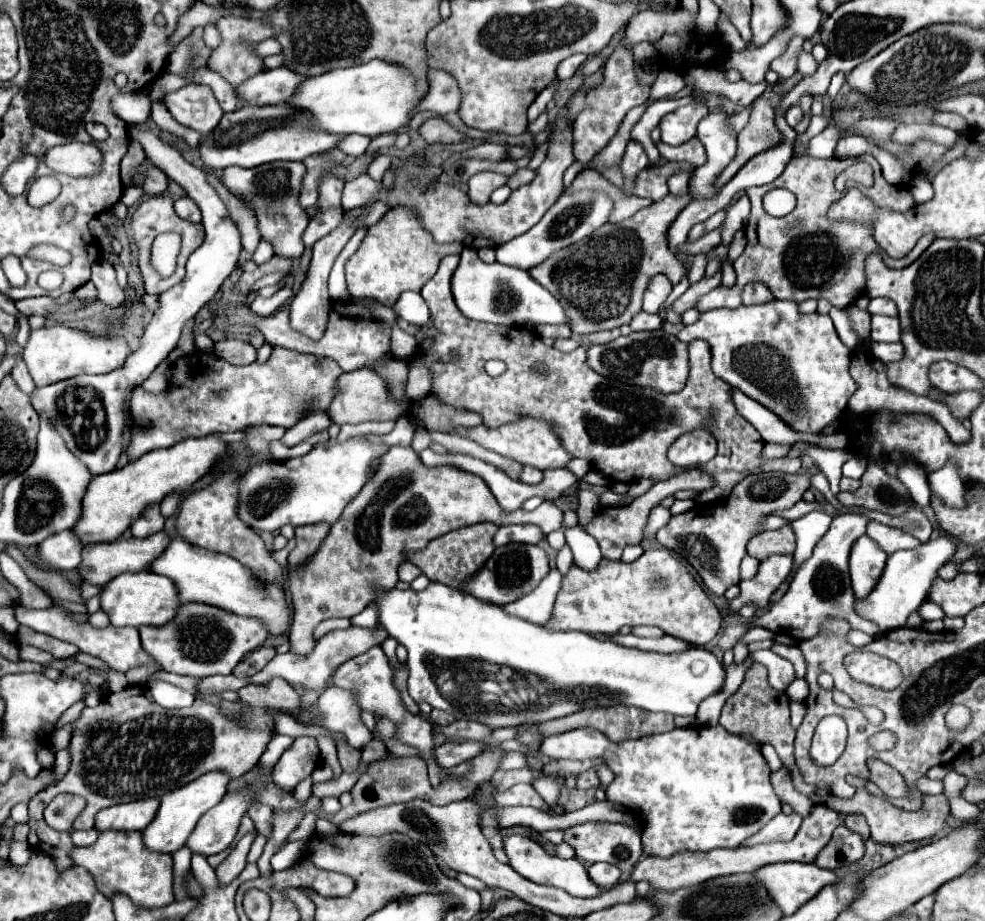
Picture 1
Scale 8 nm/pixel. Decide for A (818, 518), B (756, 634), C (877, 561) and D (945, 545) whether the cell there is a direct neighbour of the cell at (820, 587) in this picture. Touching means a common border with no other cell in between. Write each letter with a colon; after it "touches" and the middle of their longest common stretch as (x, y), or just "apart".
A: touches (803, 562)
B: touches (763, 628)
C: touches (848, 566)
D: touches (865, 618)

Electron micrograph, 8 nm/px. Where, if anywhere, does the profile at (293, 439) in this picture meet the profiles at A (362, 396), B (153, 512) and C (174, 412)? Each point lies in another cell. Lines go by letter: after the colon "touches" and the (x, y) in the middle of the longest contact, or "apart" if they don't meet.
A: touches (329, 417)
B: apart
C: touches (304, 414)

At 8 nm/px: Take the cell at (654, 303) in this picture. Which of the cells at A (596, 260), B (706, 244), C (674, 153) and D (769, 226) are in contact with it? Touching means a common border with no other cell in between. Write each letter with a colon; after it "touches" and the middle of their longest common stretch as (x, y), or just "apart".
A: touches (649, 283)
B: apart
C: apart
D: apart

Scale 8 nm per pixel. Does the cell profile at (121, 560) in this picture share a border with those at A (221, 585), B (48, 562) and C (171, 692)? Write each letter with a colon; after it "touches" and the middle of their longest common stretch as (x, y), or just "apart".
A: touches (159, 553)
B: touches (80, 556)
C: apart

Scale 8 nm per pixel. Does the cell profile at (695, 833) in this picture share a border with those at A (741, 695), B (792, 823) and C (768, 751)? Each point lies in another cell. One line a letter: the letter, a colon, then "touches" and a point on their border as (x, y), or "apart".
A: touches (727, 730)
B: touches (760, 828)
C: touches (765, 760)

